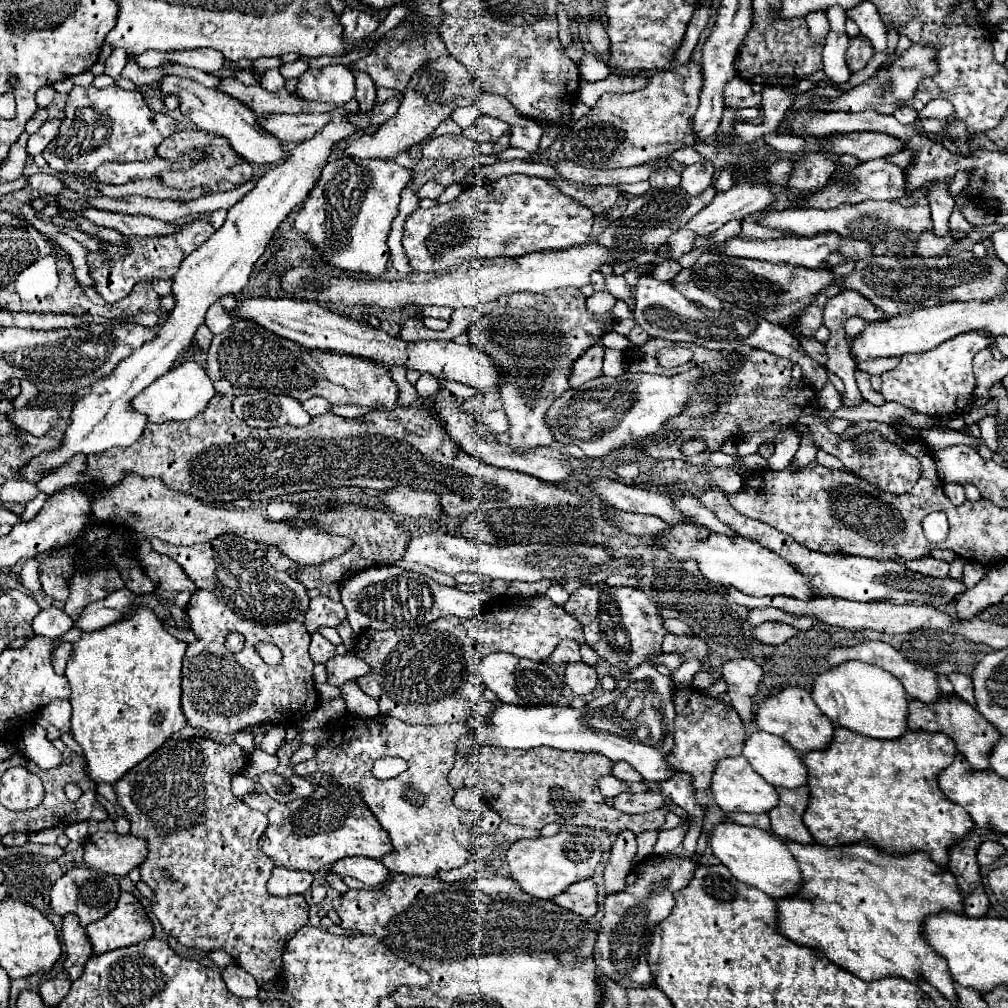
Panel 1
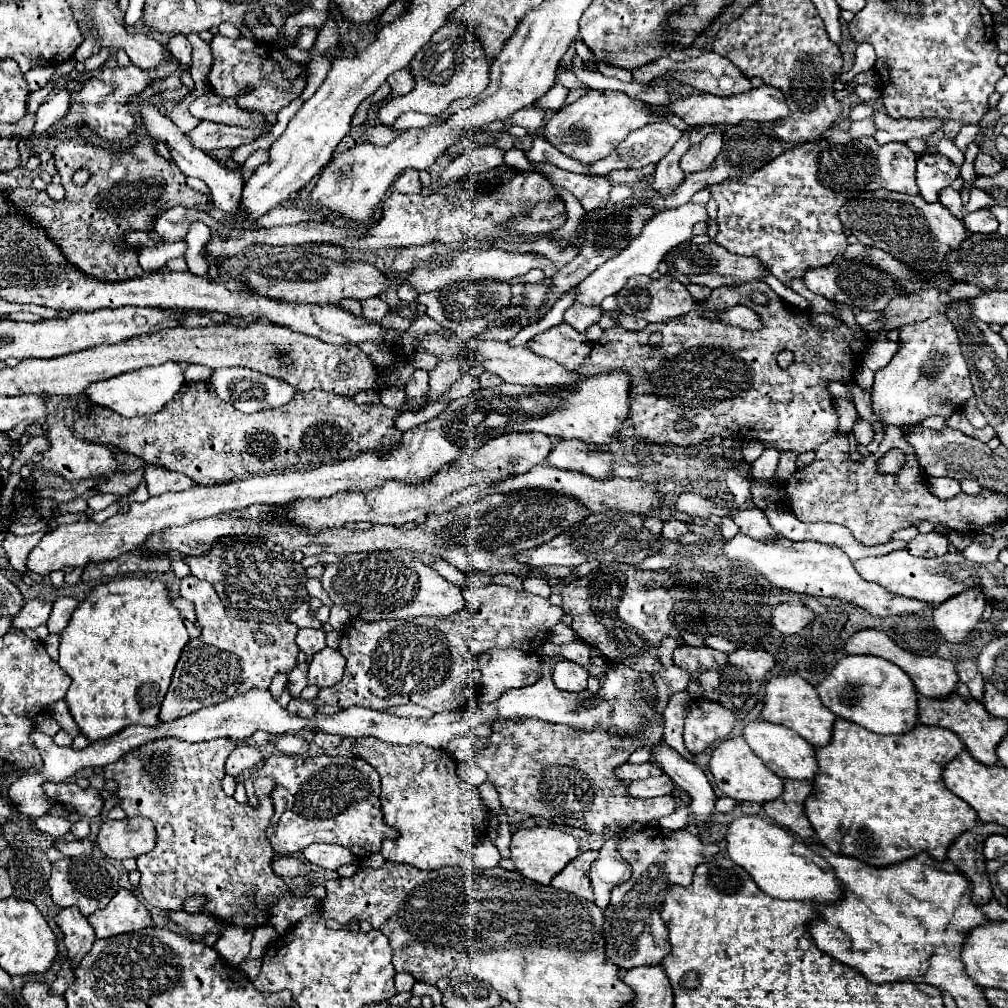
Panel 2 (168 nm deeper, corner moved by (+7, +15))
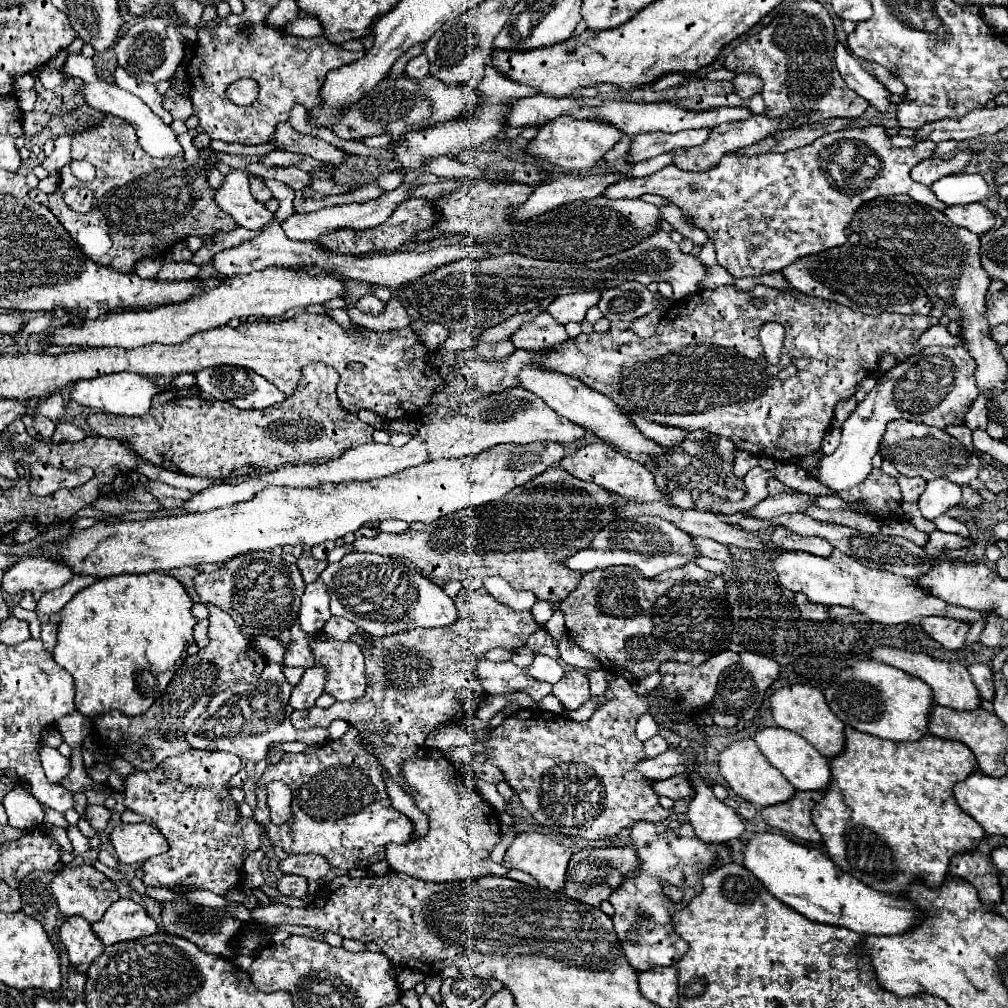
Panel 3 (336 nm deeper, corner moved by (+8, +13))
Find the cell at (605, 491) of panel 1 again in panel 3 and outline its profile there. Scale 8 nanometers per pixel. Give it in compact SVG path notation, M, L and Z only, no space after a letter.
M777 493L777 495L769 495L757 507L753 507L751 513L753 513L753 517L759 517L759 519L775 519L775 517L785 515L785 513L807 513L807 509L811 505L815 505L811 495Z

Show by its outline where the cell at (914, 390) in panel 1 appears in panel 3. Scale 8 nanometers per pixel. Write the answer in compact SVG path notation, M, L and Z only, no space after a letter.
M925 347L913 355L913 359L895 365L891 371L879 377L875 389L843 423L839 449L833 455L821 459L821 465L815 469L815 479L835 493L863 483L873 471L871 461L879 451L879 441L885 433L887 421L907 419L939 429L949 425L963 425L965 413L971 409L979 395L975 367L977 363L965 351L965 347Z

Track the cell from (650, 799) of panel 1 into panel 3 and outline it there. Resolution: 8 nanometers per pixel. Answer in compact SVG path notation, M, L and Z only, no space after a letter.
M673 775L663 781L653 781L657 795L667 795L671 799L689 799L693 795L693 783L687 775Z

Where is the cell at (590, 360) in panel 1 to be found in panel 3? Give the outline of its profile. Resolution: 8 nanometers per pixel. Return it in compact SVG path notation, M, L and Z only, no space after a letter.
M543 311L535 319L521 323L521 327L511 335L511 343L517 349L529 351L547 351L557 343L565 343L569 337L559 323L553 323L553 317Z

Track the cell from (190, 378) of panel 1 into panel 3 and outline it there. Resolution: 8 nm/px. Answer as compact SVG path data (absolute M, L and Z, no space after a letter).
M113 373L113 375L105 375L105 377L77 381L69 393L69 399L83 407L95 407L103 413L145 415L145 411L149 411L149 407L151 407L153 395L157 395L157 393L159 393L159 389L149 377L143 377L137 373Z

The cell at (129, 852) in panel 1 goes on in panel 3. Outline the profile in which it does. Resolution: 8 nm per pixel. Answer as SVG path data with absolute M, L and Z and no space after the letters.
M117 825L111 833L111 843L115 847L117 859L121 863L143 863L153 855L161 855L169 849L167 839L153 825Z

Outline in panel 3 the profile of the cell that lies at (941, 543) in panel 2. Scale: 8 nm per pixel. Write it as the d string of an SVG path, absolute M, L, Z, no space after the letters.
M933 531L929 535L929 543L923 549L925 549L927 555L941 557L943 551L947 551L947 549L965 549L965 547L971 547L971 545L973 545L973 539L967 539L967 537L961 537L961 535L943 533L943 531Z

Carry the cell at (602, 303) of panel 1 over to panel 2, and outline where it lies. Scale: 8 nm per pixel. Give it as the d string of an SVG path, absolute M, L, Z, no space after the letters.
M578 301L572 307L568 307L566 313L564 313L564 321L568 325L572 325L574 329L578 329L578 331L586 331L590 325L598 323L600 317L602 317L600 307L584 307Z

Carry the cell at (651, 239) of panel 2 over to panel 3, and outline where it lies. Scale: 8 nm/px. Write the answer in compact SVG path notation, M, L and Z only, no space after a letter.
M575 291L569 295L555 297L549 303L547 311L559 325L567 325L571 321L581 323L585 319L587 309L597 305L599 297L601 297L601 291Z

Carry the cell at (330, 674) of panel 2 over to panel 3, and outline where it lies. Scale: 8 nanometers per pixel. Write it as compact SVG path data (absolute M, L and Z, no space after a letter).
M311 667L303 673L301 681L293 687L291 693L291 707L293 709L311 709L315 705L315 699L323 693L325 685L325 671L321 667Z

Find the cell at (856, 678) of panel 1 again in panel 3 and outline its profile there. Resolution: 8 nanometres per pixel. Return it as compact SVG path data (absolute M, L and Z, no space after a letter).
M873 659L857 661L845 667L835 685L825 689L829 709L849 727L857 731L891 739L891 741L919 741L929 735L929 713L933 707L931 687L891 665L883 665Z

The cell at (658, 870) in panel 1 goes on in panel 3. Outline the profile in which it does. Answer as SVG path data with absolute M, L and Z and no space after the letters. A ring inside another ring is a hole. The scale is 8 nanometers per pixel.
M639 821L631 829L631 845L637 847L641 857L641 873L635 879L627 879L623 887L613 891L609 897L611 905L615 907L613 925L619 935L621 947L627 955L627 961L637 971L649 971L653 967L669 967L675 965L689 949L689 943L683 941L673 929L673 913L681 911L689 899L703 891L701 877L707 875L711 869L719 867L717 849L709 843L697 839L693 827L683 823L679 829L671 829L665 823L647 823ZM661 883L673 883L675 887L685 891L681 903L673 903L661 891Z

